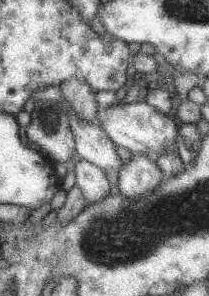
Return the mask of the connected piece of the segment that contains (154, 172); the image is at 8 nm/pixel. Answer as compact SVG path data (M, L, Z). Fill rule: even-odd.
M133 154L118 172L118 187L126 198L139 201L143 195L159 187L164 179L161 169L147 155Z

